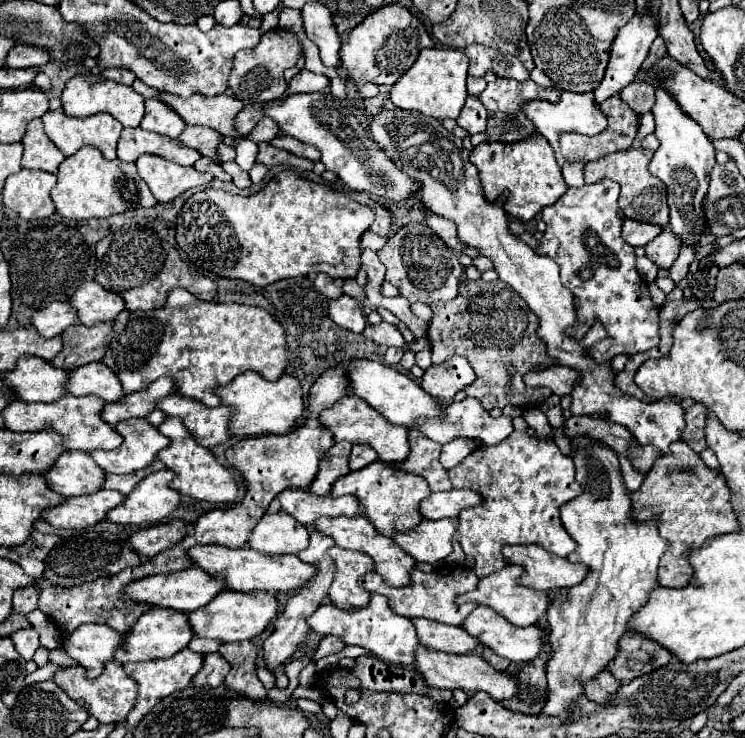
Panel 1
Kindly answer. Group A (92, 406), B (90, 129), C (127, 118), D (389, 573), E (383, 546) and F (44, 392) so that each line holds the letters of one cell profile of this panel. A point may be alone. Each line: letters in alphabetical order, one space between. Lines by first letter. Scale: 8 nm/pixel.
A
B
C
D E
F

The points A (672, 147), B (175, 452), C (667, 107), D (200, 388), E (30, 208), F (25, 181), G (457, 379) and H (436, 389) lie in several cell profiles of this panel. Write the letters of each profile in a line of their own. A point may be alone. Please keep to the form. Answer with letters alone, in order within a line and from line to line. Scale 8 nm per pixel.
A C
B
D
E F
G H

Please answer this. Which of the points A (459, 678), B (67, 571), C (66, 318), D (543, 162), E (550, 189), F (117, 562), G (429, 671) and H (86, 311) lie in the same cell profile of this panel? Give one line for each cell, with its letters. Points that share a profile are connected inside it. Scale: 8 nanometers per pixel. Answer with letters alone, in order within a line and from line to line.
A G
B F
C
D E
H

